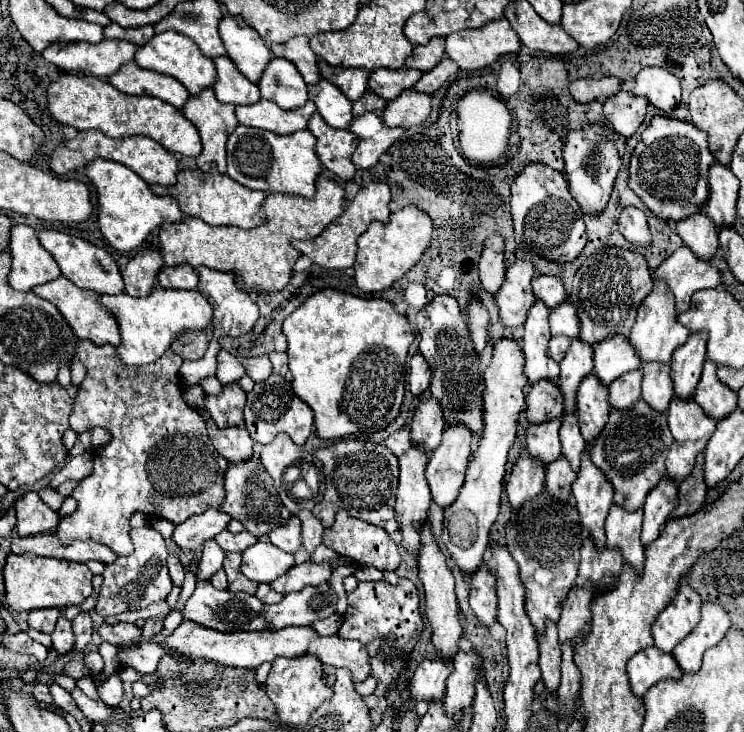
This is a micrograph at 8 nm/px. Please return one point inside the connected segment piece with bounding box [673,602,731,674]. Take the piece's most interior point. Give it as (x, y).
(714, 624)

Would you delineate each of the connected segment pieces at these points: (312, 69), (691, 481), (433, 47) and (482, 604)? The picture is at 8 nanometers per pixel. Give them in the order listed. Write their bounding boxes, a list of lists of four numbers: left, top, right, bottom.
[[271,36,321,84],[671,454,707,520],[407,38,445,72],[469,566,497,626]]

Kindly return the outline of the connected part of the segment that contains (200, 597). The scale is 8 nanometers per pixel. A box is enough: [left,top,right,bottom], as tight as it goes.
[181,580,267,632]

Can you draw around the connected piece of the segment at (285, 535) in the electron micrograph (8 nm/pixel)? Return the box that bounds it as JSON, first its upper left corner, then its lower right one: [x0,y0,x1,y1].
[269,516,301,554]

